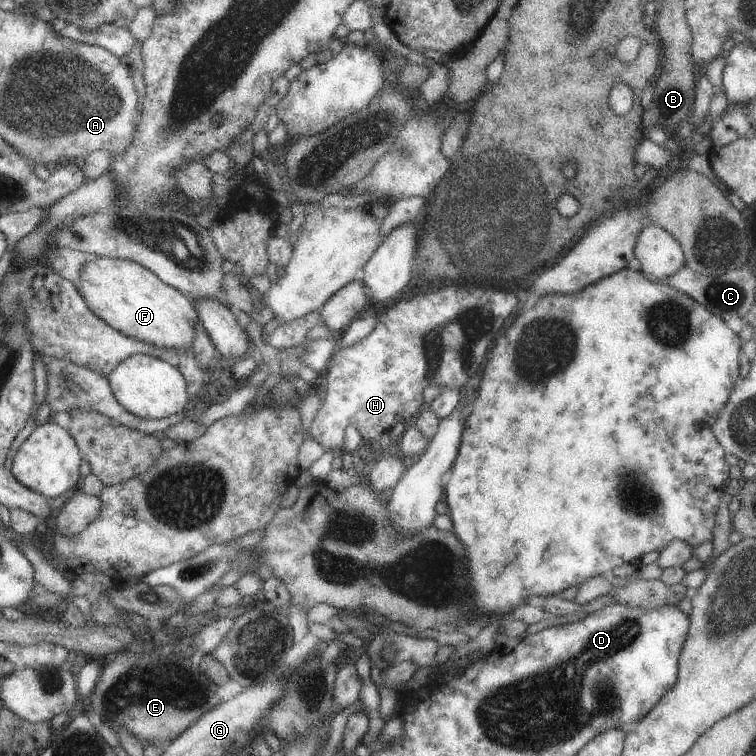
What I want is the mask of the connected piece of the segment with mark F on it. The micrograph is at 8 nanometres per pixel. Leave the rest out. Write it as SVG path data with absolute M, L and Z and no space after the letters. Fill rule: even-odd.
M95 255L82 262L74 284L85 306L113 330L155 348L192 350L193 325L199 324L193 299L163 284L147 268L131 260Z

